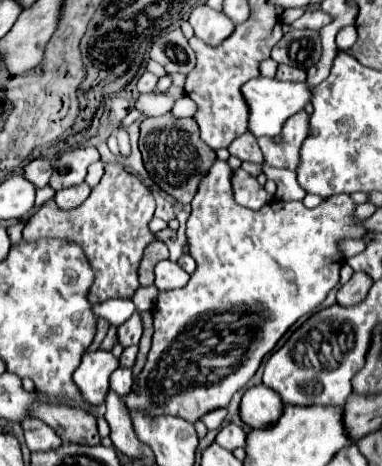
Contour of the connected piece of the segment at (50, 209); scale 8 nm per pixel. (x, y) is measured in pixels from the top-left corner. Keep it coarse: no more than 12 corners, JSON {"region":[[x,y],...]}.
{"region":[[120,163],[72,211],[54,199],[24,241],[80,245],[90,303],[130,299],[154,195]]}

